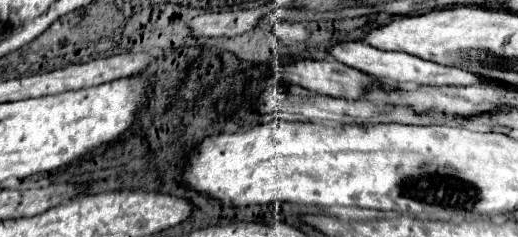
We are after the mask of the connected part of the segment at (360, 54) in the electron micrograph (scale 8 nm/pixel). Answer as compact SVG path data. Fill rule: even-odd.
M341 43L341 45L335 45L331 49L331 55L349 65L349 67L355 67L379 81L385 81L385 83L397 83L397 85L475 85L477 81L483 81L487 83L489 77L479 77L475 73L467 73L463 69L455 69L455 67L443 67L443 65L435 65L431 61L423 61L421 57L415 57L415 55L407 55L407 53L399 53L399 51L381 51L381 49L375 49L367 43Z

